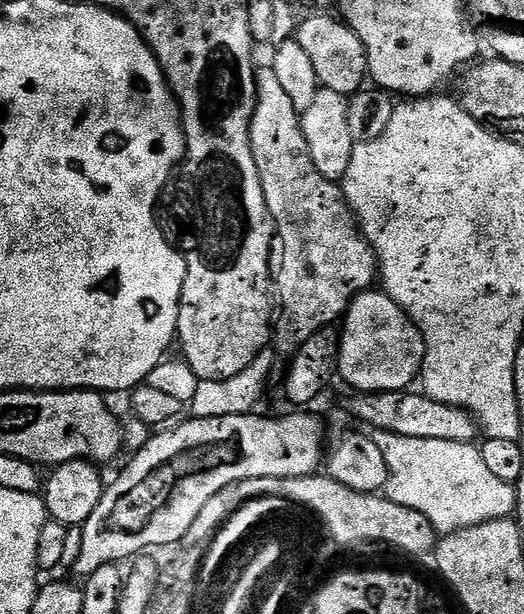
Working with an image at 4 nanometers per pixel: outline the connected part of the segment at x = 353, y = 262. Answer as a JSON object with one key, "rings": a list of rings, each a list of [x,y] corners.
{"rings":[[[276,82],[259,93],[250,130],[254,166],[258,166],[262,194],[272,215],[274,236],[278,241],[280,269],[274,272],[274,292],[280,295],[278,308],[281,312],[280,321],[274,324],[274,348],[276,344],[277,350],[287,358],[295,357],[308,340],[318,336],[324,328],[333,327],[345,315],[352,300],[369,291],[376,280],[377,249],[366,239],[361,225],[356,223],[356,215],[344,197],[343,187],[337,181],[327,180],[318,174],[318,166],[314,166],[314,158],[310,158],[301,115],[301,109],[294,106],[294,98],[288,89],[283,83]]]}

